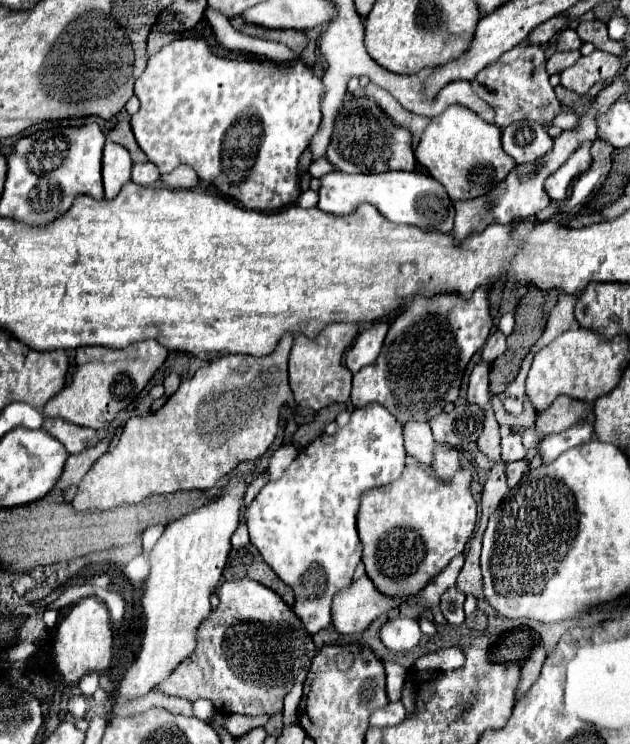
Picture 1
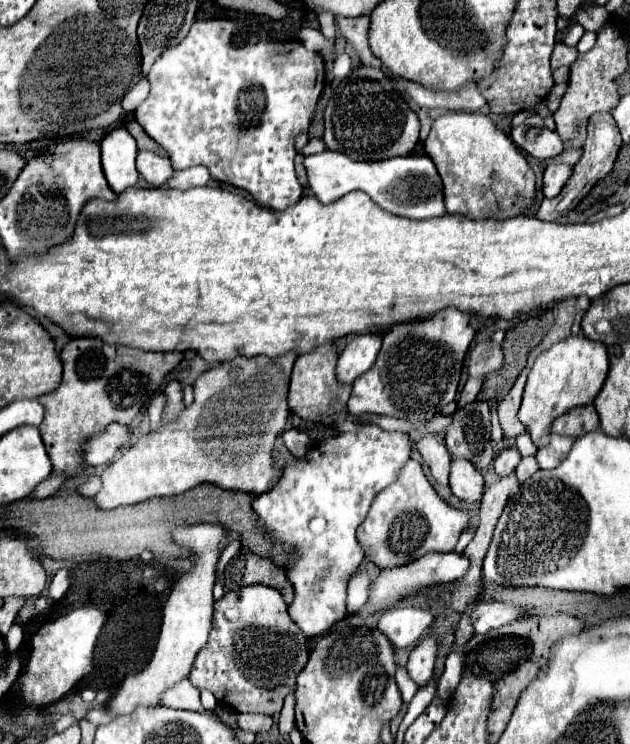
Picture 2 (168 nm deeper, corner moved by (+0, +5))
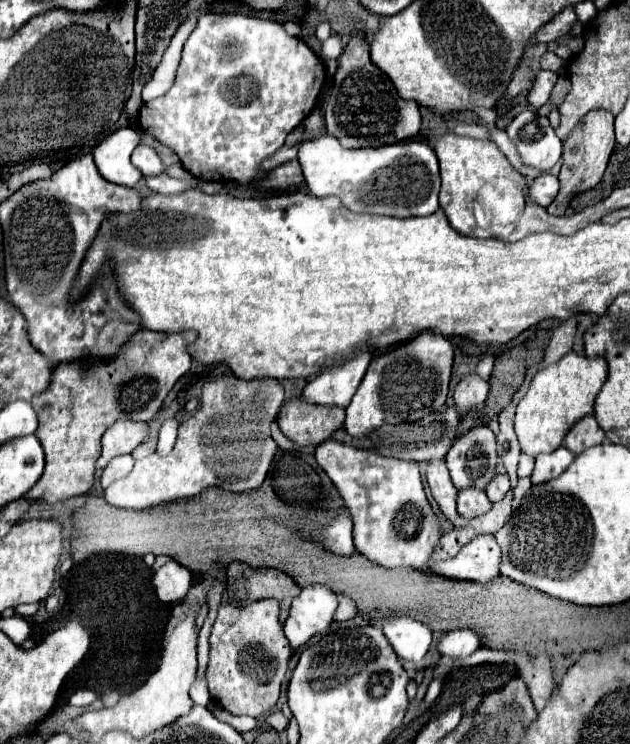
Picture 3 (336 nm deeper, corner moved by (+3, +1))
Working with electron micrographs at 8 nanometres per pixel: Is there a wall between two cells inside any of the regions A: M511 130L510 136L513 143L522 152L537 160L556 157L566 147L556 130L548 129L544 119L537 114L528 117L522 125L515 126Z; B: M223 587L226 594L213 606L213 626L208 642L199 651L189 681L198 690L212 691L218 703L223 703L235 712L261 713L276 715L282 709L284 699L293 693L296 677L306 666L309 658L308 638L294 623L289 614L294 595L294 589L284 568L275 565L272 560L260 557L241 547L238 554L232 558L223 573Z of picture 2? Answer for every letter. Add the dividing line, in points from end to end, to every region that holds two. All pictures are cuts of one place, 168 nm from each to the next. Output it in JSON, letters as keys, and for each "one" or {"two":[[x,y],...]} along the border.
{"A":"one","B":{"two":[[226,592],[239,589],[243,585],[267,584],[279,592],[288,606]]}}

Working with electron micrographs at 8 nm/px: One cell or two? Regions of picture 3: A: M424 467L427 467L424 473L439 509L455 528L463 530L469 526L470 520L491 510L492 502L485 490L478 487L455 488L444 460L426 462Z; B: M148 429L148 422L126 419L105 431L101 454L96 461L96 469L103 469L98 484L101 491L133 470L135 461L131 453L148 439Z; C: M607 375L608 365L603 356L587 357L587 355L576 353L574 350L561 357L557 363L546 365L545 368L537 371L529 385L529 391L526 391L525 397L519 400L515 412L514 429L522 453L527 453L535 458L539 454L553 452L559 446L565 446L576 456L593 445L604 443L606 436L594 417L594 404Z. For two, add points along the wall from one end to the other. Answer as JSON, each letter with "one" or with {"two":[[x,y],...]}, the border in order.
{"A":{"two":[[458,489],[455,500],[456,510],[469,520]]},"B":{"two":[[130,454],[125,453],[114,457],[103,470]]},"C":{"two":[[593,414],[582,416],[564,434],[561,442],[562,445]]}}

